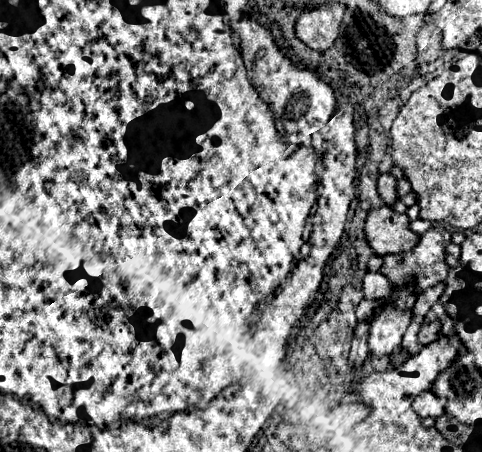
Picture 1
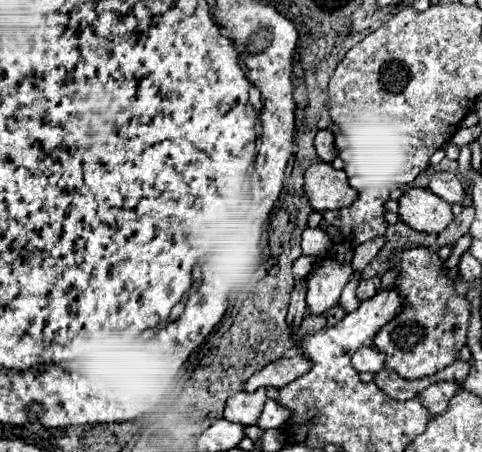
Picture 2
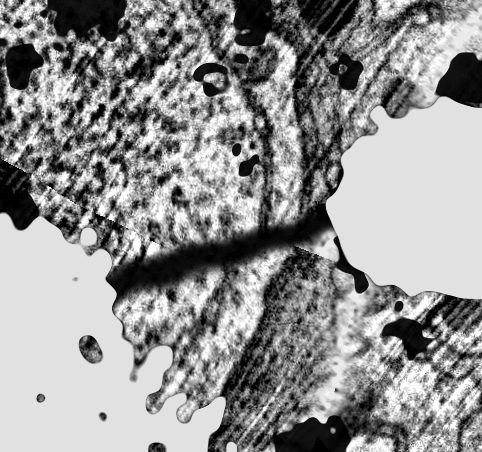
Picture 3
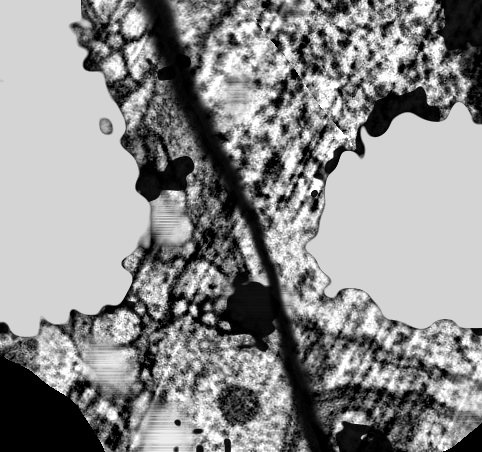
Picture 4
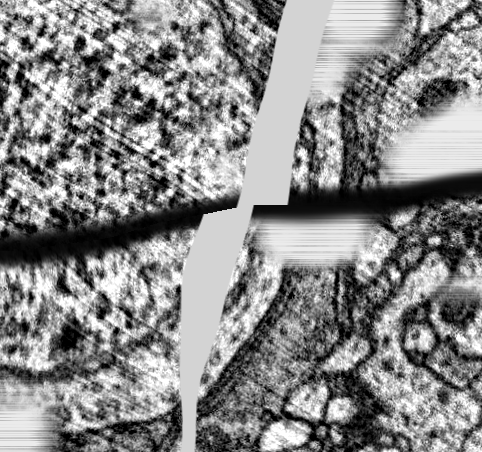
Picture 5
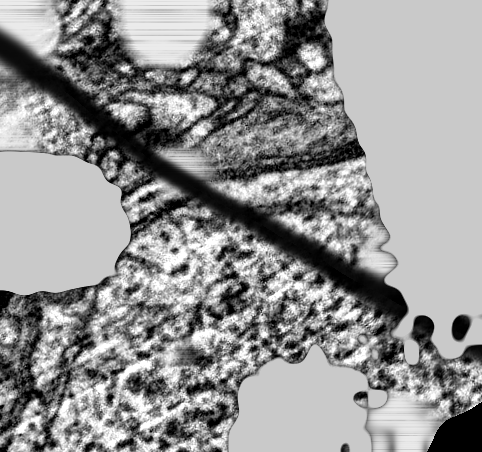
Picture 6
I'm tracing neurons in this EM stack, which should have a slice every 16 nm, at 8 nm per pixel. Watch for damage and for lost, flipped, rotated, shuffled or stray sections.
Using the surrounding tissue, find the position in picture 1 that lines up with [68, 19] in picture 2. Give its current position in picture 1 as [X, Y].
[107, 80]

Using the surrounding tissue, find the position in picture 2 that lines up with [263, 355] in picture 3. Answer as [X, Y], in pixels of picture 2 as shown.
[220, 342]

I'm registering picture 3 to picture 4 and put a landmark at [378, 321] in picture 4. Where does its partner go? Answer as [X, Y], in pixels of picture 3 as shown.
[198, 59]

